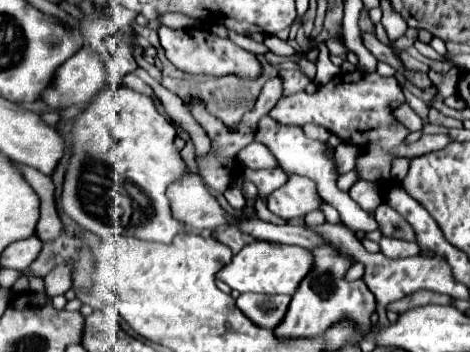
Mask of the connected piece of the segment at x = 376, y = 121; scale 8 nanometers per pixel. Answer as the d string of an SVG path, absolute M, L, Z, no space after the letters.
M353 71L353 73L339 73L329 83L319 85L315 93L299 91L293 95L285 95L277 101L277 105L267 113L279 125L295 125L303 127L307 123L321 125L329 129L333 135L341 137L345 143L351 143L361 149L357 159L357 169L361 179L373 183L385 183L391 171L393 157L419 157L423 153L443 149L451 139L447 135L423 135L419 141L405 145L403 139L409 135L395 117L389 103L405 102L402 87L399 87L395 77L381 77L377 73Z

